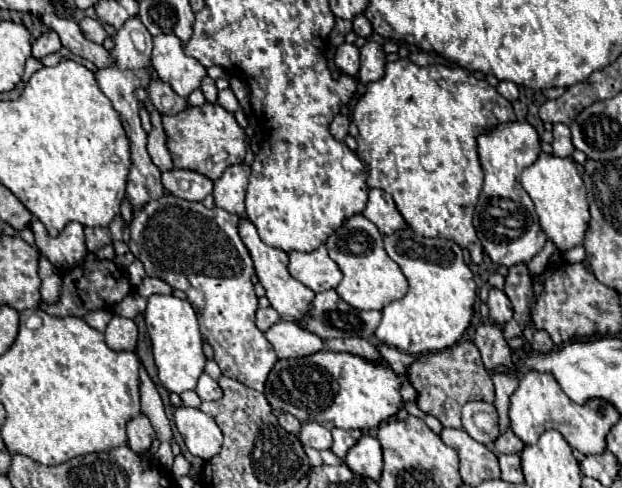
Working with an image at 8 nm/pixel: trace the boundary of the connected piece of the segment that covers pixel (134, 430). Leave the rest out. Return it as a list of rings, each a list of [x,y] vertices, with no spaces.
[[[144,414],[128,422],[128,446],[132,452],[142,454],[150,450],[154,438],[156,438],[156,432]]]

